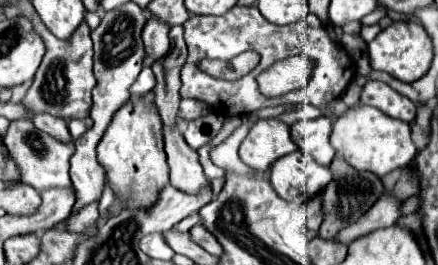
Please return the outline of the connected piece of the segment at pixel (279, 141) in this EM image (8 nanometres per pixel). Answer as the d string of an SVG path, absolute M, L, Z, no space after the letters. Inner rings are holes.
M278 118L258 120L240 144L240 158L254 170L266 172L272 162L298 150L290 138L290 126Z

